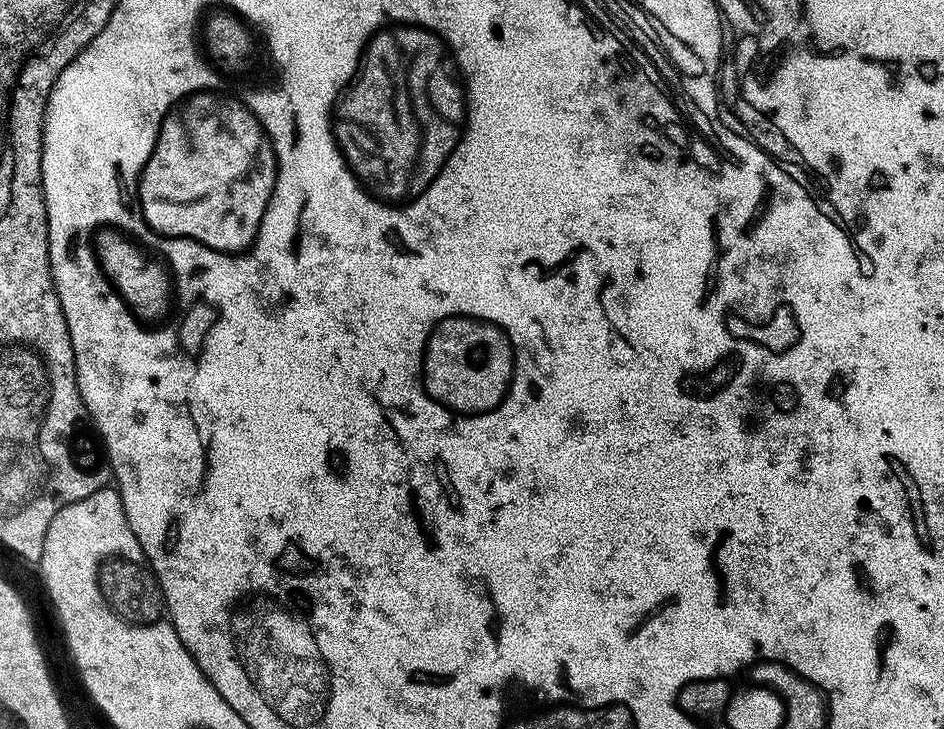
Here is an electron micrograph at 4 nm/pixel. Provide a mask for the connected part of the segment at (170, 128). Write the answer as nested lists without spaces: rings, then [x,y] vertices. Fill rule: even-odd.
[[[197,92],[189,95],[187,99],[176,105],[162,122],[160,133],[156,139],[154,150],[146,162],[146,166],[140,172],[138,185],[138,211],[144,221],[160,233],[161,236],[185,236],[187,240],[196,240],[199,244],[211,246],[215,252],[239,254],[252,247],[254,239],[254,216],[252,220],[252,208],[256,214],[263,214],[272,197],[272,191],[276,185],[276,151],[272,149],[272,142],[266,137],[260,136],[258,118],[249,108],[241,105],[235,98],[229,98],[216,92]]]

